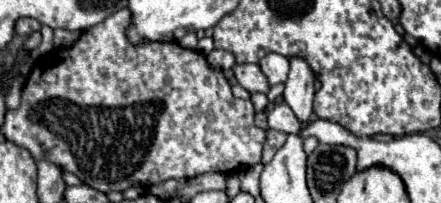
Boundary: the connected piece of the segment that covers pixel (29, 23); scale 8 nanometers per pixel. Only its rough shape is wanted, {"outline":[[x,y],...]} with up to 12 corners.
{"outline":[[20,18],[16,34],[28,36],[38,32],[40,24],[34,18]]}

